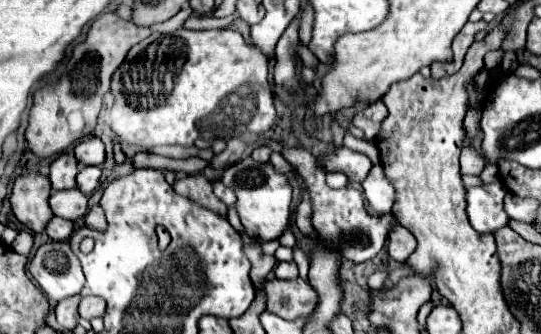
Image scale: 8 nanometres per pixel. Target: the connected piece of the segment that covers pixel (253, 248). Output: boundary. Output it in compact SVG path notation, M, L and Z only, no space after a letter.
M241 233L241 239L243 239L243 251L247 255L247 259L251 261L251 281L255 285L255 289L261 289L261 285L265 285L265 279L267 279L267 273L275 267L275 257L273 255L265 255L261 251L261 245L255 241L253 245L253 239L243 235Z

